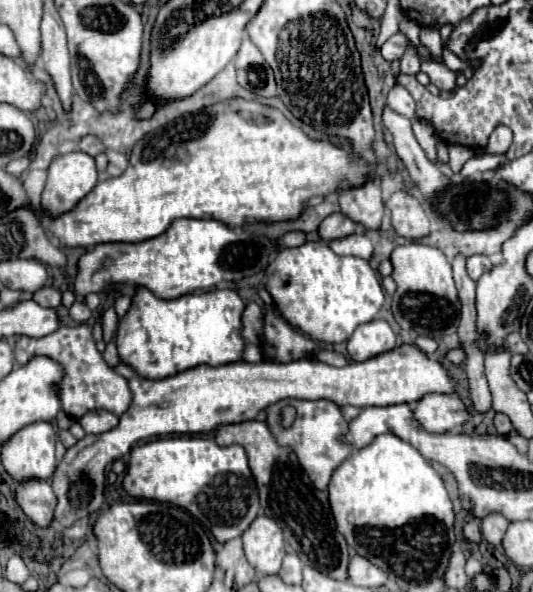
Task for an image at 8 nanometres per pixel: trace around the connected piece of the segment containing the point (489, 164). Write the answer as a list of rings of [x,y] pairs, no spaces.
[[[485,153],[482,157],[473,157],[467,161],[465,167],[460,172],[460,176],[465,176],[466,179],[470,180],[481,180],[482,174],[485,171],[494,169],[496,165],[506,160],[505,155],[490,155]]]

